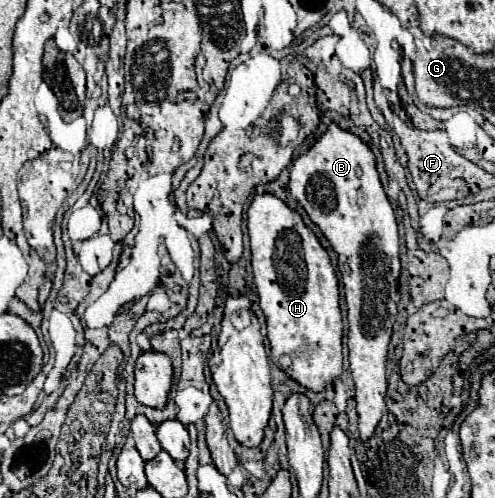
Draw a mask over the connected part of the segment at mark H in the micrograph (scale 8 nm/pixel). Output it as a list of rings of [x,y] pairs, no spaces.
[[[255,194],[247,210],[247,232],[251,240],[253,278],[259,294],[259,306],[267,320],[267,338],[271,342],[273,362],[293,380],[315,392],[323,390],[341,376],[341,338],[343,320],[339,310],[339,280],[331,264],[329,252],[317,236],[305,226],[303,218],[273,194]]]

